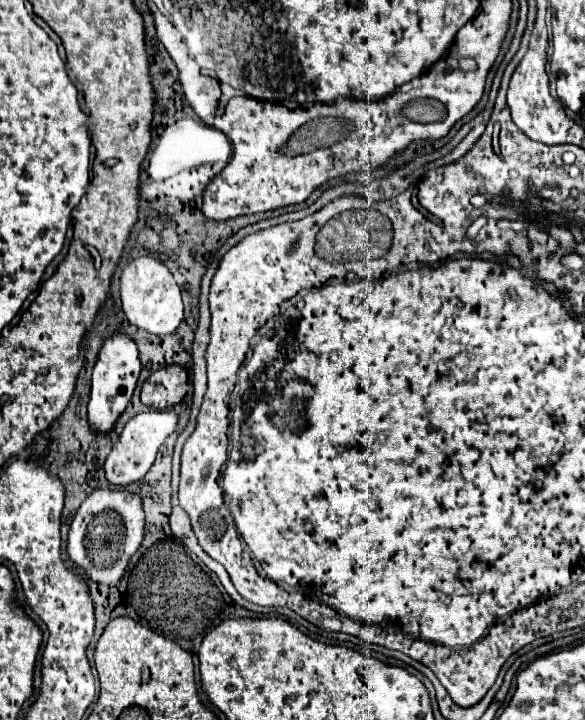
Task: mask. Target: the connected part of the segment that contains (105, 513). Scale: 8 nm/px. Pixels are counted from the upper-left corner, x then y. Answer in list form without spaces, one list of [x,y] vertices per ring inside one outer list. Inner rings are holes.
[[[96,489],[80,505],[80,509],[76,511],[76,515],[72,519],[70,533],[68,533],[68,557],[76,567],[82,567],[86,571],[90,581],[112,589],[124,577],[128,563],[130,563],[132,555],[138,551],[142,539],[144,539],[144,511],[142,511],[140,497],[130,491],[124,491],[124,489]]]

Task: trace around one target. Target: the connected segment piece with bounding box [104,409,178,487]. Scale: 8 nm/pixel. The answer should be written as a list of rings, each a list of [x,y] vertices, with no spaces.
[[[152,409],[152,411],[138,413],[136,417],[132,417],[126,423],[118,443],[114,445],[112,453],[108,455],[108,459],[104,463],[104,473],[106,473],[108,483],[114,487],[126,487],[130,483],[144,479],[144,475],[148,473],[148,469],[154,463],[154,457],[156,457],[160,445],[176,429],[176,423],[178,423],[178,417],[174,411],[154,411]]]

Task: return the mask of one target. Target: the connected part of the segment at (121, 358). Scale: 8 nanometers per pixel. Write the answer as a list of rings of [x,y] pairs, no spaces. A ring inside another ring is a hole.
[[[114,335],[104,341],[98,361],[92,371],[92,393],[90,393],[90,403],[88,403],[88,423],[94,433],[108,435],[114,427],[120,415],[126,411],[130,405],[132,393],[136,389],[136,381],[140,375],[140,359],[138,359],[138,349],[136,343],[126,337],[126,335]]]

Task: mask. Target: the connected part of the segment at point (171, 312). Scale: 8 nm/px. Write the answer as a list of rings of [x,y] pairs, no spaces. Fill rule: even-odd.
[[[138,257],[132,259],[120,277],[120,295],[122,295],[122,309],[132,325],[144,329],[154,335],[174,333],[184,319],[184,303],[182,291],[174,281],[168,267],[154,259],[154,257]]]

